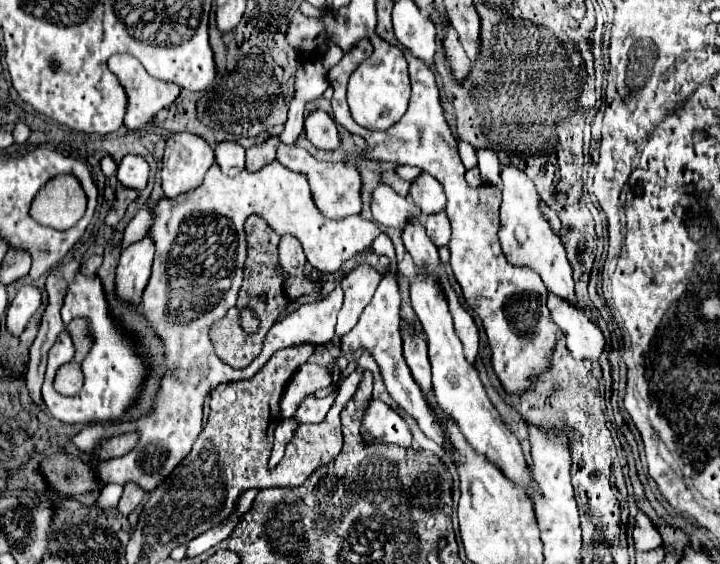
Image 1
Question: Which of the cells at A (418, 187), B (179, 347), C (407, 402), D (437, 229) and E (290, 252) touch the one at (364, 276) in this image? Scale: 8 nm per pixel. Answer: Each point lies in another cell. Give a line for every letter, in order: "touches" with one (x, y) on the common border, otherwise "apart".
A: apart
B: touches (340, 308)
C: touches (363, 309)
D: apart
E: apart

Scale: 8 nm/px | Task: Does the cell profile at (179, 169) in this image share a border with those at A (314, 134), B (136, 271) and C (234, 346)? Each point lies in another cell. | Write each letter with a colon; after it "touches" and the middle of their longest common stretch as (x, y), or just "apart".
A: apart
B: apart
C: apart

